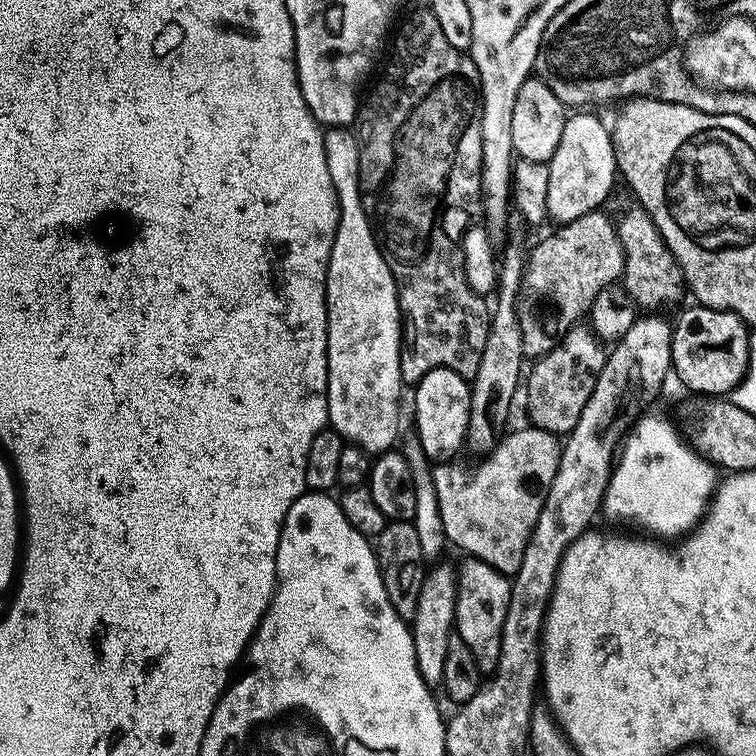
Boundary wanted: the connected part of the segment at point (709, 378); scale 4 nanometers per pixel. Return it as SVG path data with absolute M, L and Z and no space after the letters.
M695 306L688 308L672 330L672 366L677 376L692 394L724 396L740 385L748 372L749 325L732 312Z

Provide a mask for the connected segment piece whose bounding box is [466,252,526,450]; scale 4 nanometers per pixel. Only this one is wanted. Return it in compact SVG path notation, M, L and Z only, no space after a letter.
M508 252L499 261L498 281L500 293L496 296L496 309L490 312L490 327L486 338L486 350L482 350L482 362L478 362L478 374L471 377L470 422L466 437L467 447L491 450L498 443L496 428L492 425L492 416L504 416L512 408L512 399L516 396L516 387L521 387L522 373L526 368L526 357L522 346L522 326L518 326L516 313L516 295L520 292L520 279L524 276L526 260L523 255Z

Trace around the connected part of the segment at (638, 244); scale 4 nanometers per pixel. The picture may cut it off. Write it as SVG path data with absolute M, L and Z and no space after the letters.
M632 206L632 209L618 220L620 241L624 247L624 274L622 285L632 296L637 309L664 310L676 304L686 296L684 272L674 258L672 249L666 246L662 234L654 226L650 214L644 208Z

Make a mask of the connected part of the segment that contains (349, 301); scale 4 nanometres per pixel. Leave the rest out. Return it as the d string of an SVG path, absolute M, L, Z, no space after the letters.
M351 127L328 128L324 134L324 149L326 150L326 164L330 169L330 178L336 187L336 203L340 205L338 230L334 238L334 246L328 263L328 279L324 282L324 290L328 293L328 422L335 431L344 437L345 441L359 446L369 454L380 454L391 449L396 440L396 431L400 428L400 345L402 343L402 317L400 315L400 289L396 287L396 276L388 265L388 259L377 241L374 225L366 207L365 197L362 195L359 180L359 152L360 142L357 133Z

